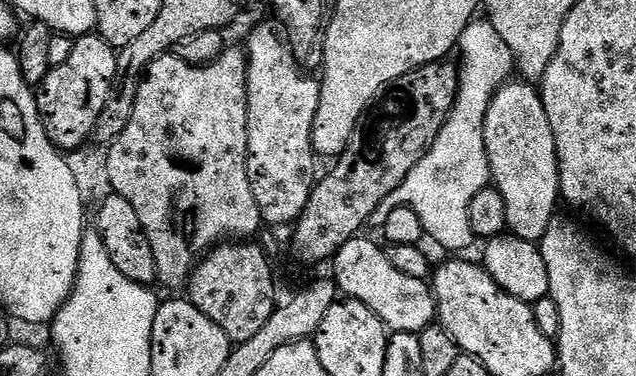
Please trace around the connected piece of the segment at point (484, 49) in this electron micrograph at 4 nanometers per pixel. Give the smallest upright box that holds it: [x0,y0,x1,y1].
[371,16,515,250]

